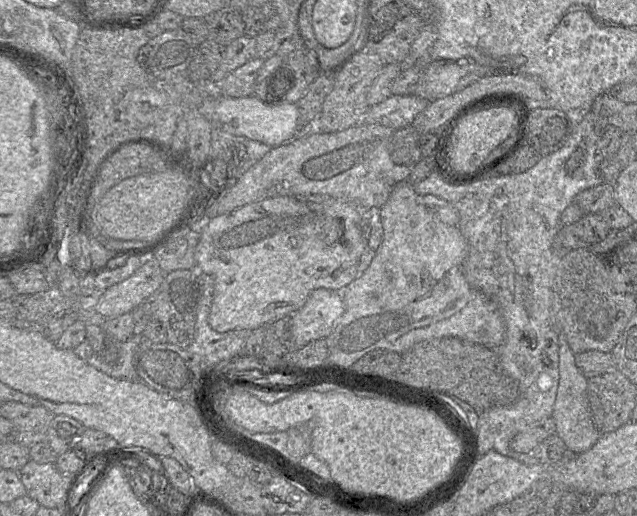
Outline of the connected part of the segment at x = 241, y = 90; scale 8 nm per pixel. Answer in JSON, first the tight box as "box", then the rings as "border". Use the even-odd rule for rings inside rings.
{"box":[215,58,265,98],"border":[[[253,58],[241,67],[229,73],[215,88],[219,93],[232,97],[242,98],[254,94],[255,82],[265,60]]]}

